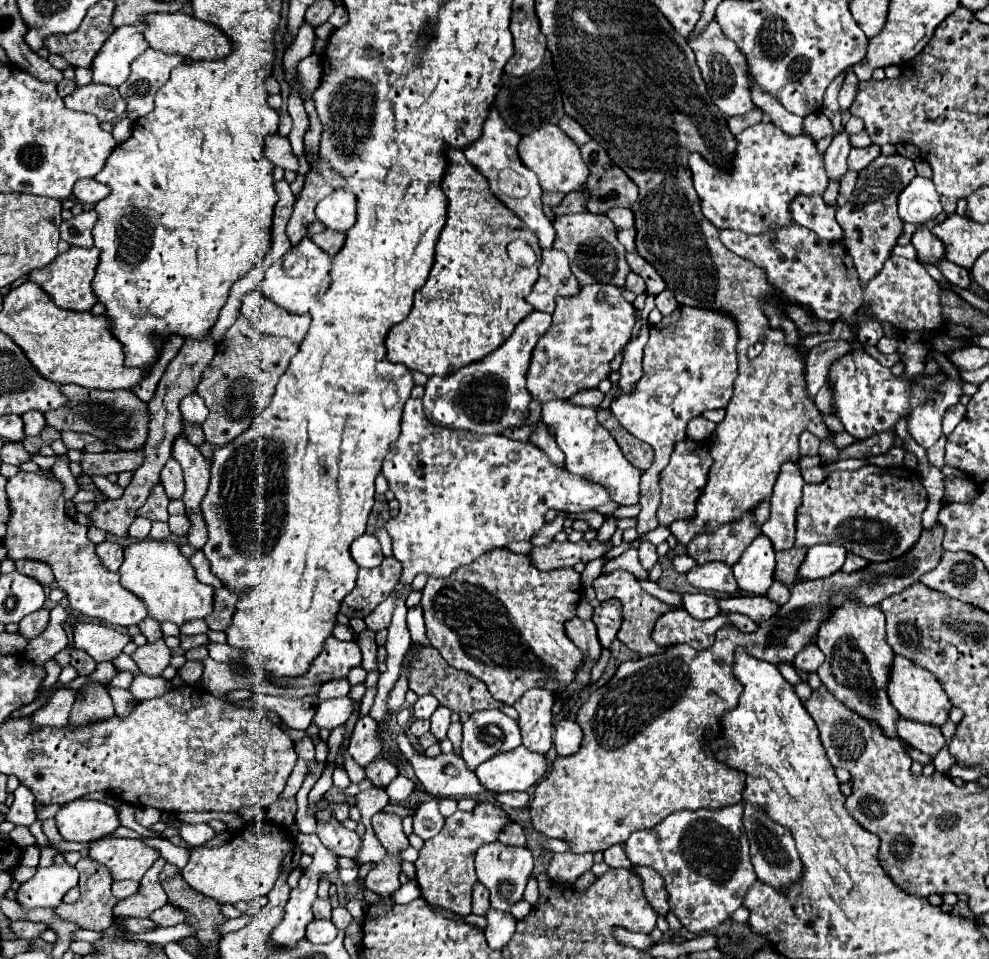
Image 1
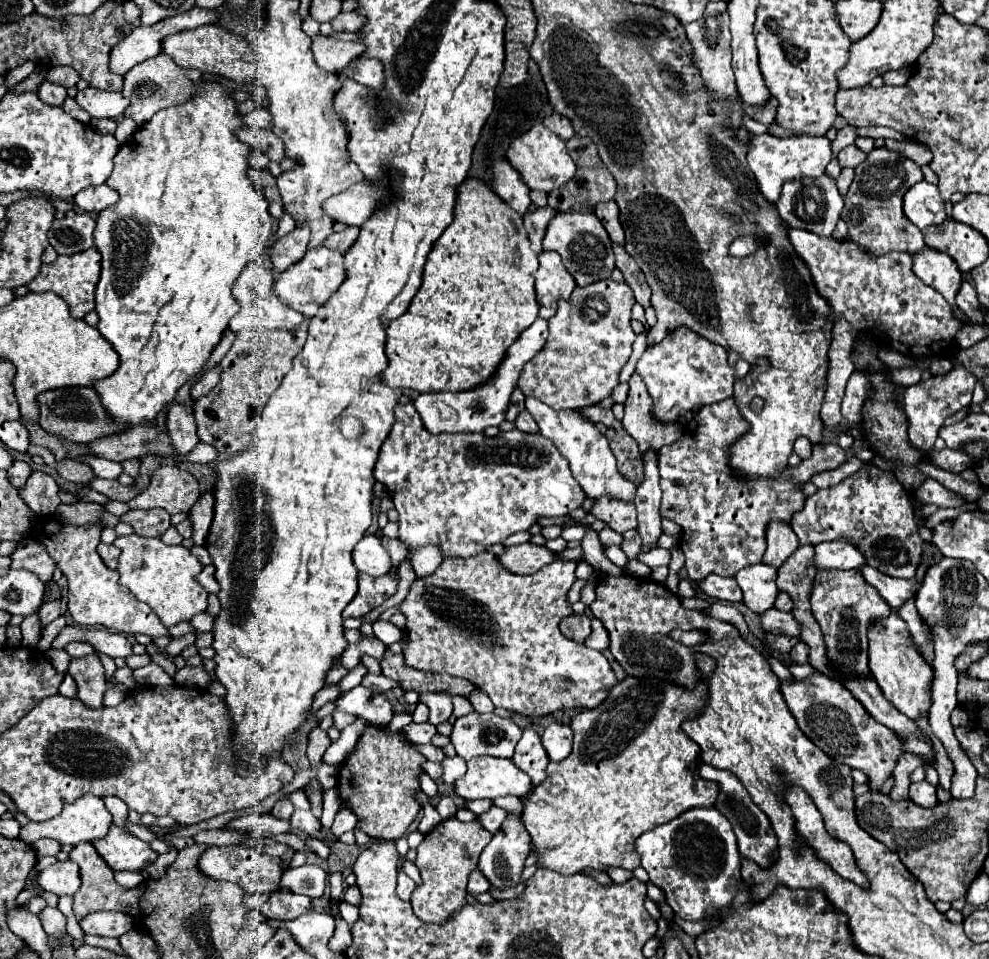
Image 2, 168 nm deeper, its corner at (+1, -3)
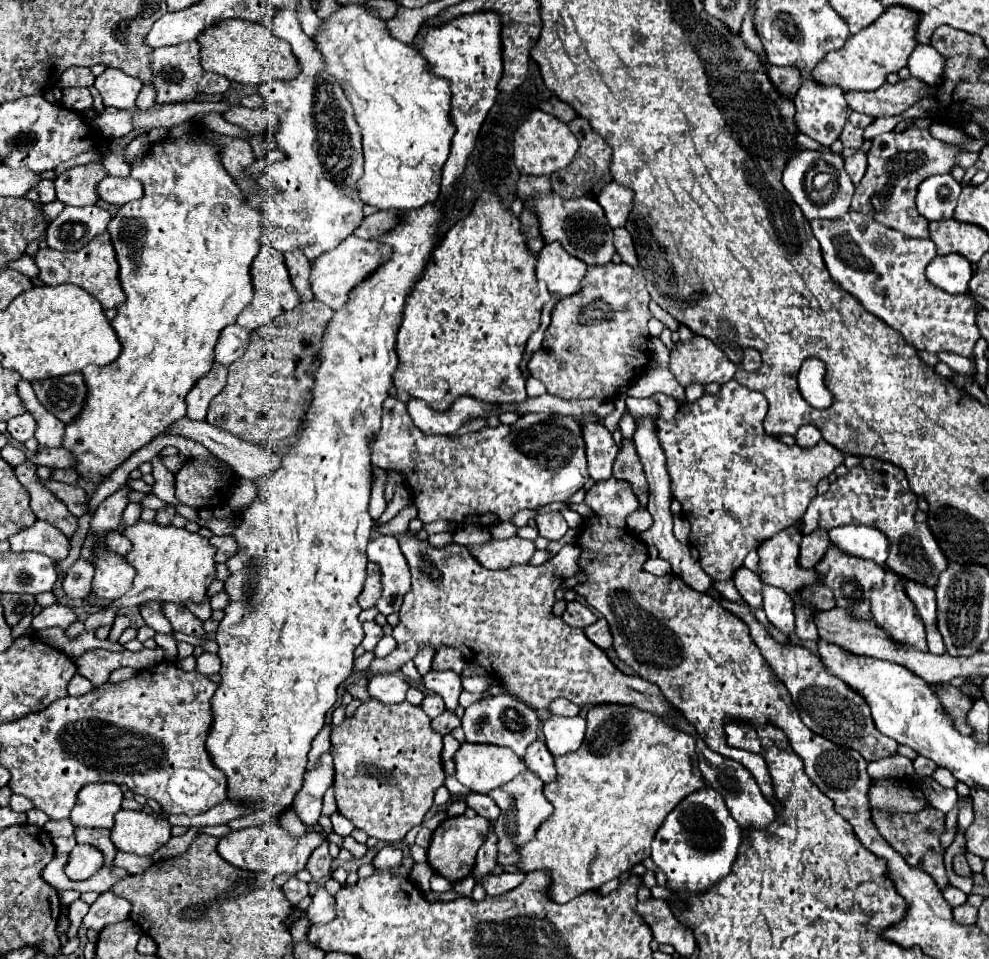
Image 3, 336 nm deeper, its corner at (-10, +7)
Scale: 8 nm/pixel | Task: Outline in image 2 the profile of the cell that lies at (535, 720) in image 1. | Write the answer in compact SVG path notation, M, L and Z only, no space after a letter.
M529 727L523 729L523 735L521 735L515 755L513 755L513 761L519 769L529 773L533 785L539 785L545 779L545 767L549 763L549 757L545 753L541 737L535 729L529 729Z

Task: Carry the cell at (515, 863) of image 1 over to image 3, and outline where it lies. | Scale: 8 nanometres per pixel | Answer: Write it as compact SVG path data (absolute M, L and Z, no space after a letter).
M526 769L520 777L514 777L512 781L504 783L502 787L498 787L490 793L494 803L500 807L500 817L496 819L496 835L500 839L498 841L500 853L516 853L516 847L520 843L534 839L534 833L540 827L540 823L546 821L546 817L552 813L552 805L544 797L542 787L544 787L544 783L540 781L540 777L536 777L534 771Z

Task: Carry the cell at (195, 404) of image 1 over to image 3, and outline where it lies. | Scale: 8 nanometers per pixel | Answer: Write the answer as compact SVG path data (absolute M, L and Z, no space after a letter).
M228 325L222 329L218 345L216 345L216 361L222 365L234 363L248 347L250 331L240 325Z

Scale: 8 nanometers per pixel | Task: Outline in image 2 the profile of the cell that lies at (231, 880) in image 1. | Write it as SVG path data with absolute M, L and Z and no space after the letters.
M247 845L209 847L197 859L197 869L205 877L211 877L211 879L217 879L217 881L233 881L233 883L237 883L247 895L273 893L279 887L279 881L281 881L281 875L283 875L277 857L271 859L271 855L261 853L261 851L257 851L253 847L247 847Z

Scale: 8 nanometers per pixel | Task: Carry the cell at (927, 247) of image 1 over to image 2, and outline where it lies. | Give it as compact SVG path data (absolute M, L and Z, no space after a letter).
M923 247L923 251L911 253L913 255L913 271L915 275L937 289L949 305L955 303L955 295L961 285L961 271L957 269L957 263L949 259L949 255L941 251L933 251L931 247Z

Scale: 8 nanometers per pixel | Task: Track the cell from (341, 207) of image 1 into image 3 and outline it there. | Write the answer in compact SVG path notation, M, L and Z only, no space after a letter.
M368 3L340 5L328 19L322 21L312 41L324 59L324 69L340 81L344 95L354 107L356 123L360 125L364 149L364 177L358 181L360 199L378 209L400 211L436 203L440 197L442 167L448 159L450 143L456 131L450 119L452 93L448 81L432 73L428 61L414 45L394 39L386 27L386 21L376 17L376 9L368 9Z

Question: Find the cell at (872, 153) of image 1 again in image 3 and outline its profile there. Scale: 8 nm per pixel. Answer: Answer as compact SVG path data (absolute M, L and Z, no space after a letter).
M846 123L842 133L840 133L840 141L844 147L852 147L852 149L860 149L860 145L864 143L862 139L862 129L856 129L854 125Z

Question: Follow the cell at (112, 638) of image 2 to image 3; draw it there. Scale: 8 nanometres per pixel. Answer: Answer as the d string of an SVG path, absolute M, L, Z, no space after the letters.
M52 605L52 607L44 607L40 613L32 620L32 628L34 630L28 631L27 635L32 635L34 632L38 632L40 629L48 627L62 627L62 629L68 629L70 623L76 621L76 615L70 607L66 605Z

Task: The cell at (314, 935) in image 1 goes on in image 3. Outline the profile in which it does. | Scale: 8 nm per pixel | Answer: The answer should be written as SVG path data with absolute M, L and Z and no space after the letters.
M318 887L318 891L312 895L312 903L306 909L306 915L312 923L328 923L332 917L336 917L336 901L334 897L324 889Z

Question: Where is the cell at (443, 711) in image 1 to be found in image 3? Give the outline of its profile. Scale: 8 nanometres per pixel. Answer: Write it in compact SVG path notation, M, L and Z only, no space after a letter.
M430 669L430 671L422 677L422 681L424 681L424 685L426 685L430 691L438 693L438 695L444 699L448 711L454 711L454 709L458 707L458 695L460 695L460 691L462 691L458 673Z

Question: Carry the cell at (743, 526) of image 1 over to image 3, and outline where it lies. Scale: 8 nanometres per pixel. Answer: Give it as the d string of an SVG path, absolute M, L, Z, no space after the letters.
M734 379L724 383L716 395L704 395L694 403L680 405L672 421L660 419L660 407L656 407L654 399L628 397L626 411L634 421L644 417L654 421L656 437L666 455L672 495L682 503L682 513L692 525L690 543L700 551L700 565L714 581L730 579L734 571L742 567L752 547L792 527L816 497L818 481L828 477L844 461L844 455L824 439L810 449L802 449L798 445L784 445L778 437L768 435L762 427L762 419L768 411L766 399Z

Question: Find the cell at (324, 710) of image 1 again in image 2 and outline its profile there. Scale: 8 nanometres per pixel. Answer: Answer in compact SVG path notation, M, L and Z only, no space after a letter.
M363 685L341 695L335 701L335 711L349 713L355 717L365 717L373 725L389 725L393 717L391 703L387 701L385 693L373 693Z

